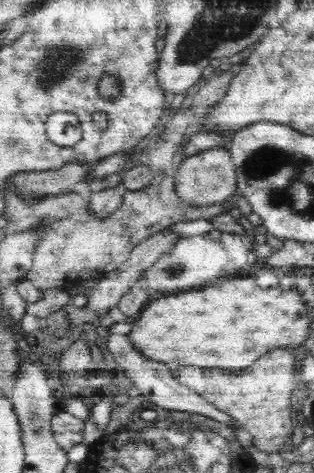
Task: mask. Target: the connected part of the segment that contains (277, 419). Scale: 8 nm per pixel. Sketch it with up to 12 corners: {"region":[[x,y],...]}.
{"region":[[290,349],[236,373],[174,376],[236,419],[258,450],[287,449],[297,384]]}

